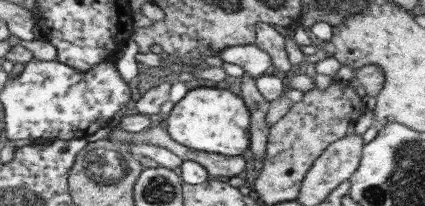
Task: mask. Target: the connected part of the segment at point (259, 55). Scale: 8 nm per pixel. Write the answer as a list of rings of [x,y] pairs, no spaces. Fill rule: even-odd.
[[[254,43],[224,47],[218,51],[217,55],[225,63],[239,65],[253,78],[265,73],[272,64],[269,55],[261,51]]]

